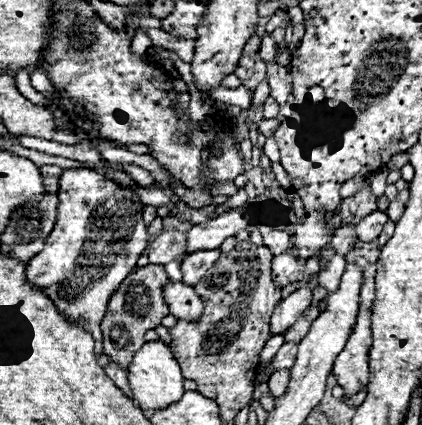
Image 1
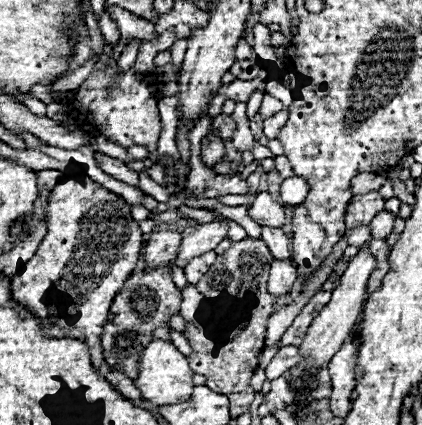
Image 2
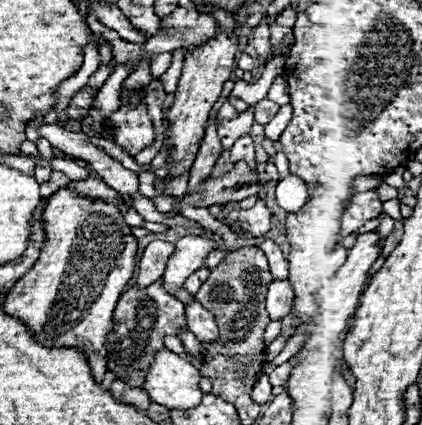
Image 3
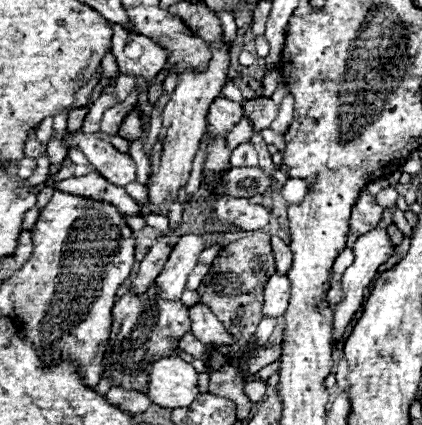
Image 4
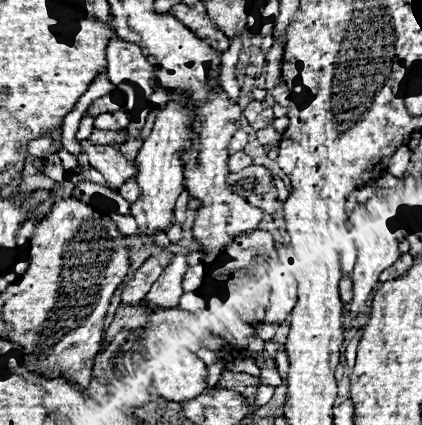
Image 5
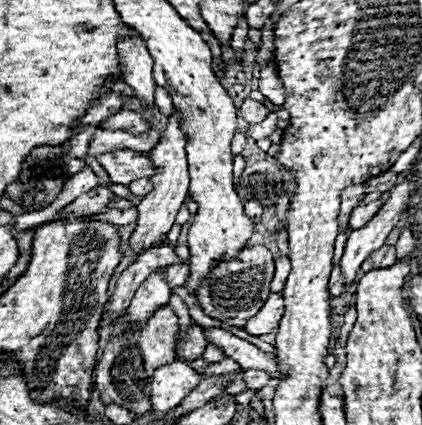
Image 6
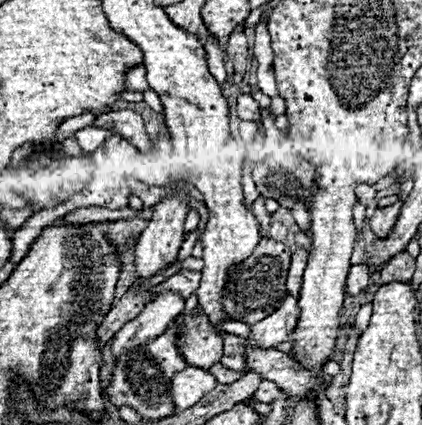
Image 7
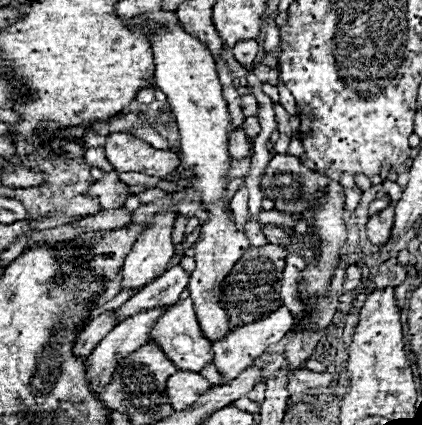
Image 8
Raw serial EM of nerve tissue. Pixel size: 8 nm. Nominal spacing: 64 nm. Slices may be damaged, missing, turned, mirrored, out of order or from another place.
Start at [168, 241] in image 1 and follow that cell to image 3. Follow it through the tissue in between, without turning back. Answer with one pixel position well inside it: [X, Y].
[152, 265]

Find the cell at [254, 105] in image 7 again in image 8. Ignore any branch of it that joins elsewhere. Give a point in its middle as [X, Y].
[250, 105]

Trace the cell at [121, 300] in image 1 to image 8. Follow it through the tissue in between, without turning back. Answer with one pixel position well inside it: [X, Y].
[138, 386]

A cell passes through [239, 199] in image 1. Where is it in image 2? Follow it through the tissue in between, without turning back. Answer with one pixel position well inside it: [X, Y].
[203, 217]

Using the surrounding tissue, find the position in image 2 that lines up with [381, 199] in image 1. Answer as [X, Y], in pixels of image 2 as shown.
[389, 194]

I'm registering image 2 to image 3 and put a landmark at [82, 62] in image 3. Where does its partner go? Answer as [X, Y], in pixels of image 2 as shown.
[85, 56]

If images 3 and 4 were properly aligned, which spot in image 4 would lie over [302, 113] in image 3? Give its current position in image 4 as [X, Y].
[302, 110]

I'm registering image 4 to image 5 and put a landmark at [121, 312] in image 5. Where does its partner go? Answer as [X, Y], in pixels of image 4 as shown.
[123, 310]

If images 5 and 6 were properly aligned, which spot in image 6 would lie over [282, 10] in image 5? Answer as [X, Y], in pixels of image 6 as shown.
[273, 15]

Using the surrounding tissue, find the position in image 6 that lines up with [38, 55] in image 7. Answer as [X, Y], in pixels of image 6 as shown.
[49, 52]

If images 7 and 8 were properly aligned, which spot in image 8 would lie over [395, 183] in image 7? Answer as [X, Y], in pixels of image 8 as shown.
[387, 184]

